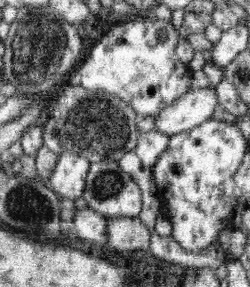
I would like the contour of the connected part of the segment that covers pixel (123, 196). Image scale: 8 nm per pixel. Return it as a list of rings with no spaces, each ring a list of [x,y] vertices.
[[[99,160],[89,163],[86,185],[81,195],[90,208],[106,219],[114,217],[139,217],[142,213],[142,190],[127,170],[119,166],[119,160]]]

